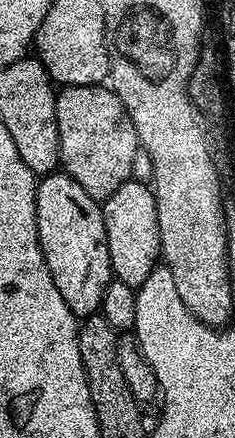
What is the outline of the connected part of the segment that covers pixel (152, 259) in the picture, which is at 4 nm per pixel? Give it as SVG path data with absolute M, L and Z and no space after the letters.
M128 179L121 189L117 189L117 193L101 203L112 276L136 289L145 285L149 273L153 273L153 269L161 263L161 229L157 225L155 193L148 184L146 187L137 179Z

